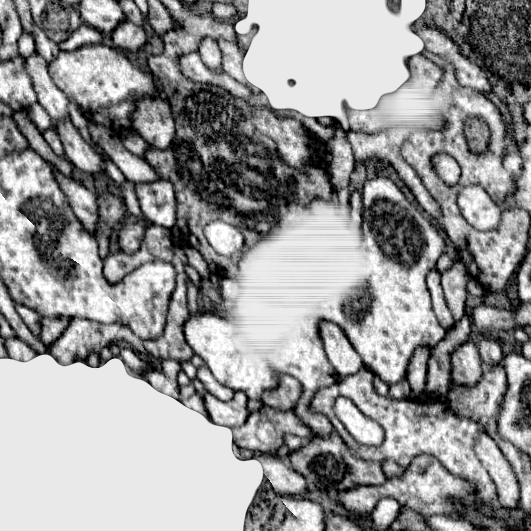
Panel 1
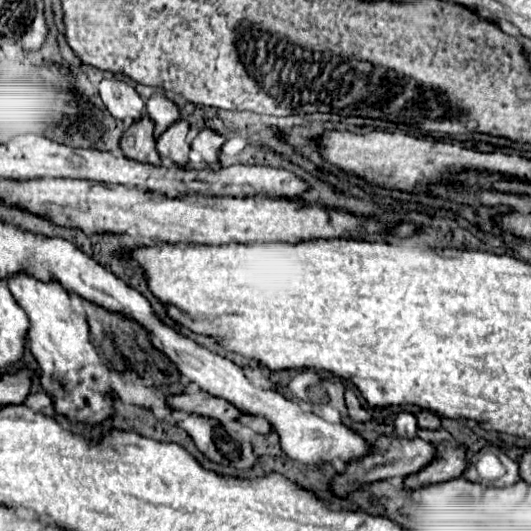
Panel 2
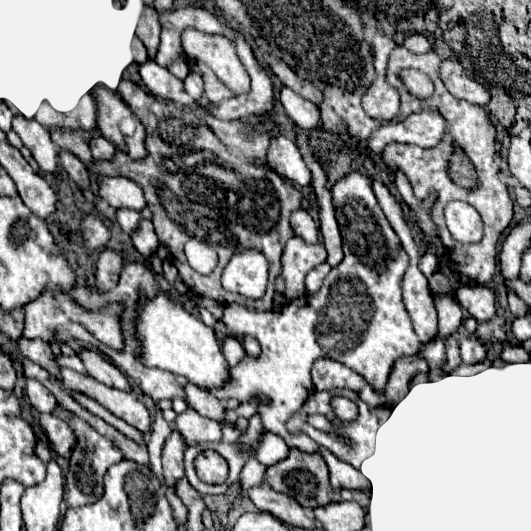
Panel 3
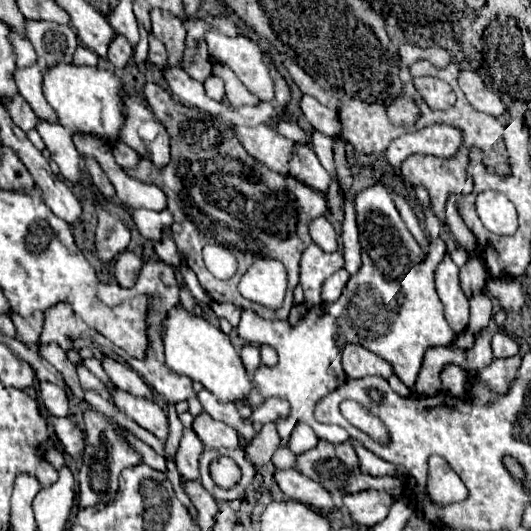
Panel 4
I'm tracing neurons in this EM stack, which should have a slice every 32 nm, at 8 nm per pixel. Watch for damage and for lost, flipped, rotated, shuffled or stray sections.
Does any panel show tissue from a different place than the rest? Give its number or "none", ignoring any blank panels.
2

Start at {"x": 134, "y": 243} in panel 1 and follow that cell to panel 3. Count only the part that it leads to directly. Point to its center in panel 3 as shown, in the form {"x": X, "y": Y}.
{"x": 107, "y": 271}

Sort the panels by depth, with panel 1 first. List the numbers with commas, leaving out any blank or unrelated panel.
1, 4, 3

